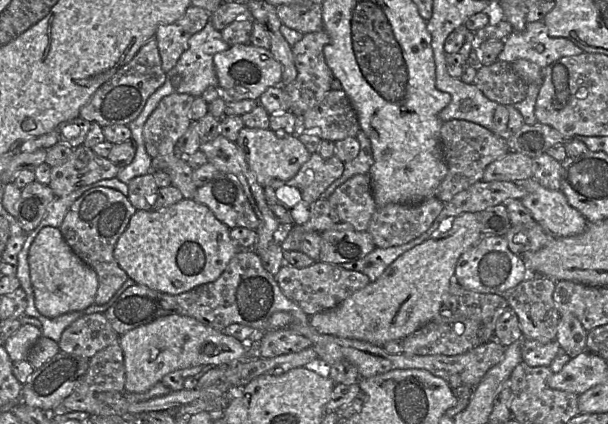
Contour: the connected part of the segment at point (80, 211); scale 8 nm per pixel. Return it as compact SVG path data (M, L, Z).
M95 187L71 205L59 228L71 250L97 273L97 305L107 303L129 278L115 259L114 248L136 211L128 197L120 191L108 187Z

